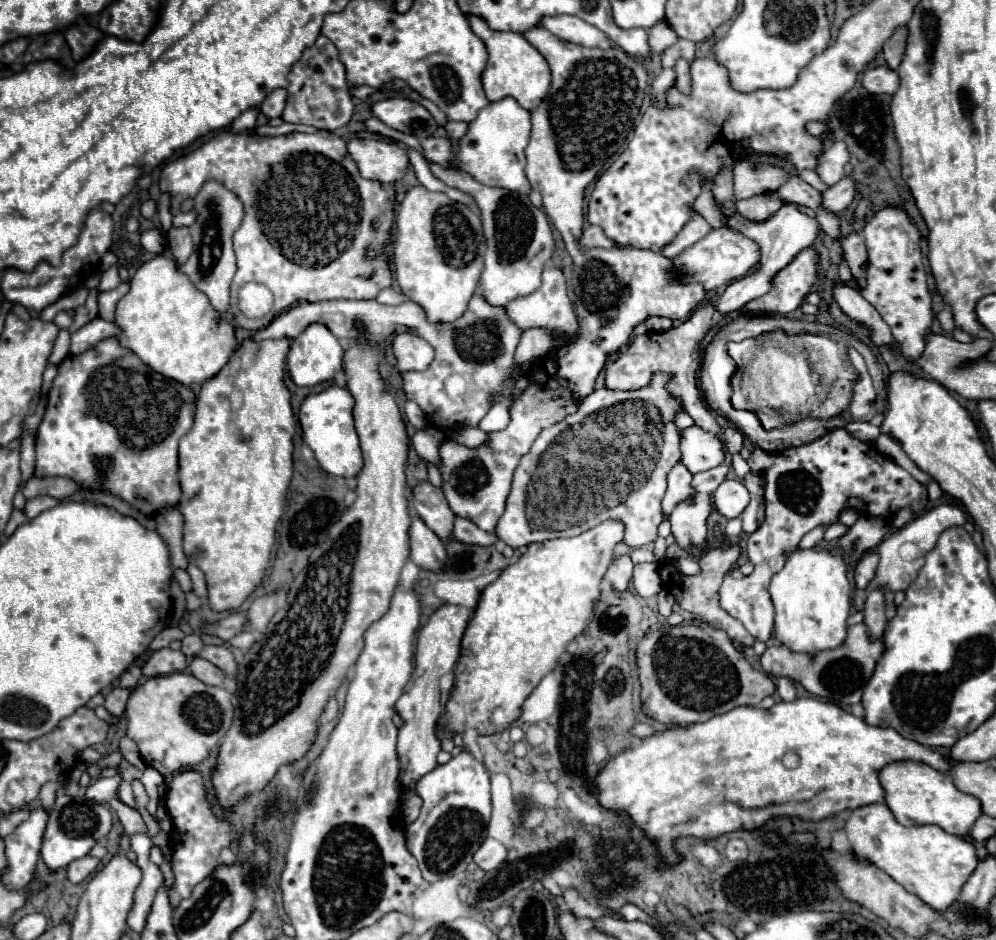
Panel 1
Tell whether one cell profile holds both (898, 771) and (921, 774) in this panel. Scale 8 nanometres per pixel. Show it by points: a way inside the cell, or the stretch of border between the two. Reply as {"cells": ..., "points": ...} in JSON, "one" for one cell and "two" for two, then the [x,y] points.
{"cells":"one","points":[[907,777]]}

